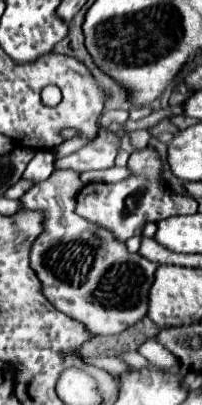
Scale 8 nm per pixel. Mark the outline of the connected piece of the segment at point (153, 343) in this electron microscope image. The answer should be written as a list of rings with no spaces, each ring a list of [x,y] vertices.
[[[147,339],[141,347],[139,353],[149,361],[149,365],[159,367],[159,369],[169,369],[177,365],[177,359],[173,353],[169,353],[157,339]]]

